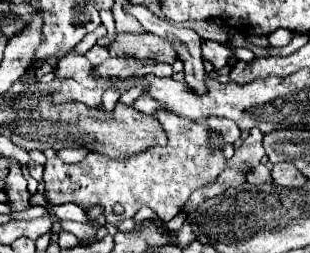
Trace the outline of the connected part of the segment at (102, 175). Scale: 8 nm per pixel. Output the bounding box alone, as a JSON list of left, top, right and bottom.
[43,111,227,227]

